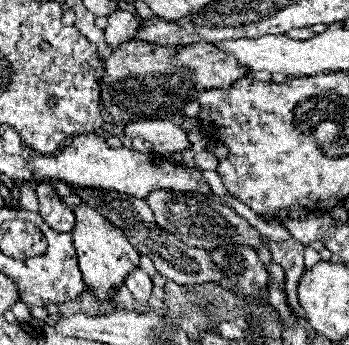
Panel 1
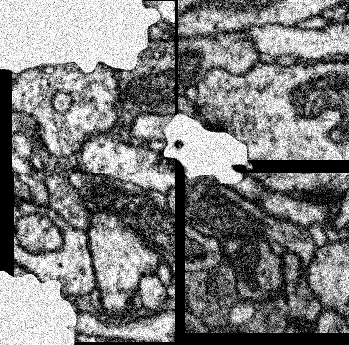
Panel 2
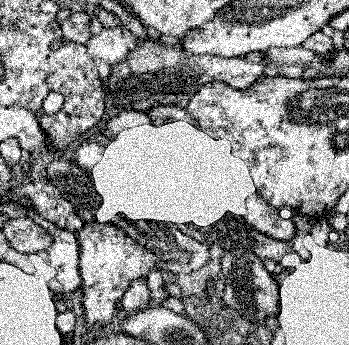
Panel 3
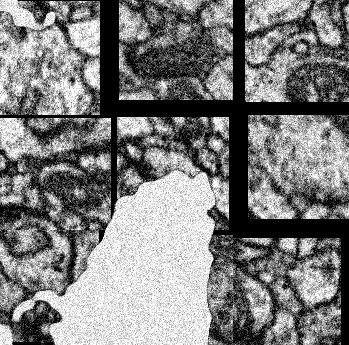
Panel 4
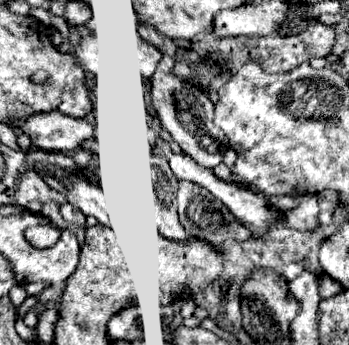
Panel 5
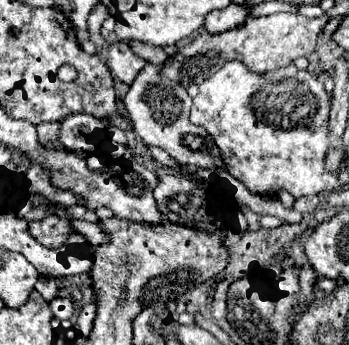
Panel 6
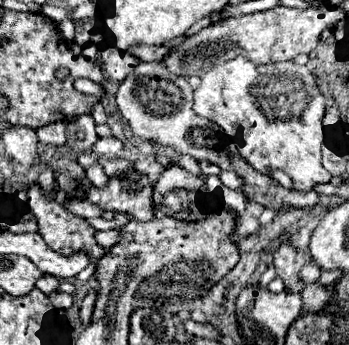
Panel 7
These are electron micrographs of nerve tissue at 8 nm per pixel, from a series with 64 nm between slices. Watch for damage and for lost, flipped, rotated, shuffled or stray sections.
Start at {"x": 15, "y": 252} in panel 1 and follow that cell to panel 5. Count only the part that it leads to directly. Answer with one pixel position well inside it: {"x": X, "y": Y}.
{"x": 43, "y": 237}

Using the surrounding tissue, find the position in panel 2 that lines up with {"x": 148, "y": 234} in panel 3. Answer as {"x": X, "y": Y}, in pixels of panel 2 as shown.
{"x": 158, "y": 232}

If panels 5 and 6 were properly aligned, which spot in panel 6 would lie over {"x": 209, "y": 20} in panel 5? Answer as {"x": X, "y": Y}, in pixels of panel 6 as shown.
{"x": 194, "y": 23}

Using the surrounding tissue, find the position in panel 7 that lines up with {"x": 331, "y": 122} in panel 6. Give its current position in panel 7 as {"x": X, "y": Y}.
{"x": 330, "y": 118}

